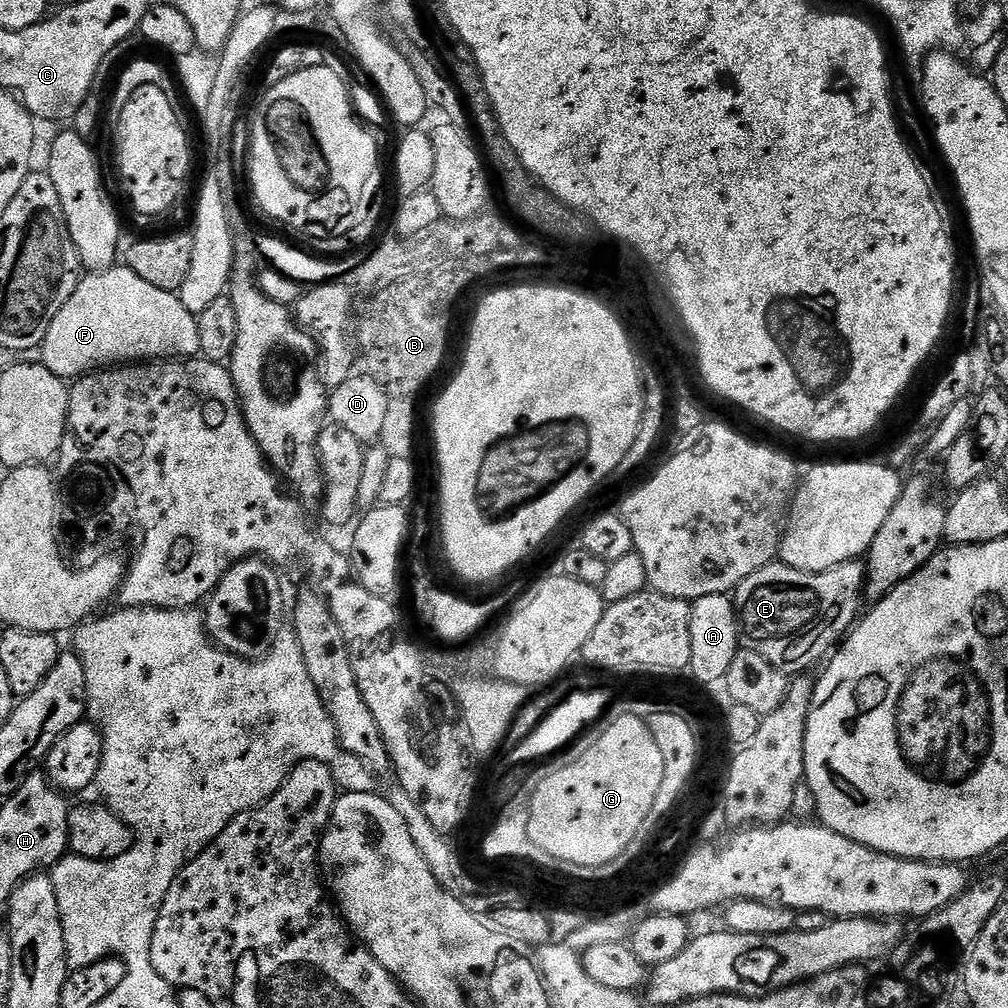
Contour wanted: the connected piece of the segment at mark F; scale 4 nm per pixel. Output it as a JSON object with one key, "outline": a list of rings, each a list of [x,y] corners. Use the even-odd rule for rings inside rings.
{"outline":[[[113,266],[104,272],[85,275],[74,290],[70,302],[58,310],[42,345],[43,365],[65,382],[75,381],[89,372],[109,366],[124,366],[129,362],[168,362],[173,358],[200,356],[196,316],[180,301],[175,292],[158,290],[150,282],[142,282],[127,266]]]}

